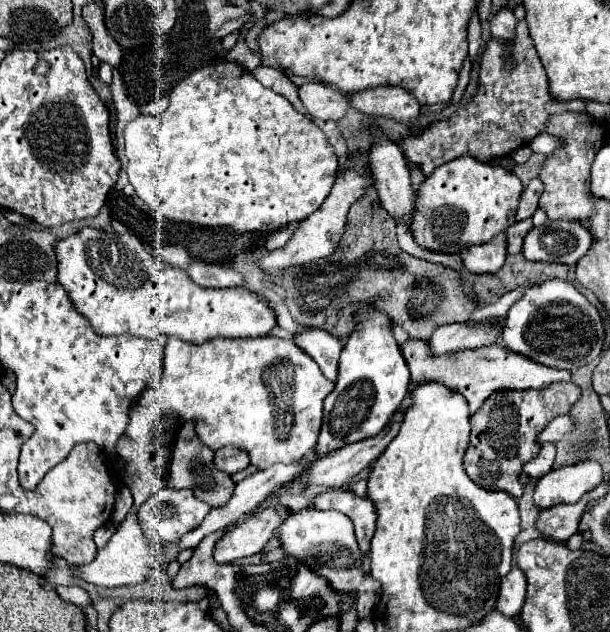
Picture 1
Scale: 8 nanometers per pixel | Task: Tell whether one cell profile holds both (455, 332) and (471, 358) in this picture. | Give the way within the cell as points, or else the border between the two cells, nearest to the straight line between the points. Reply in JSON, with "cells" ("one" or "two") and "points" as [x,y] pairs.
{"cells":"two","points":[[427,340],[432,353],[438,355],[454,353],[454,351],[462,349],[485,347],[500,342]]}

